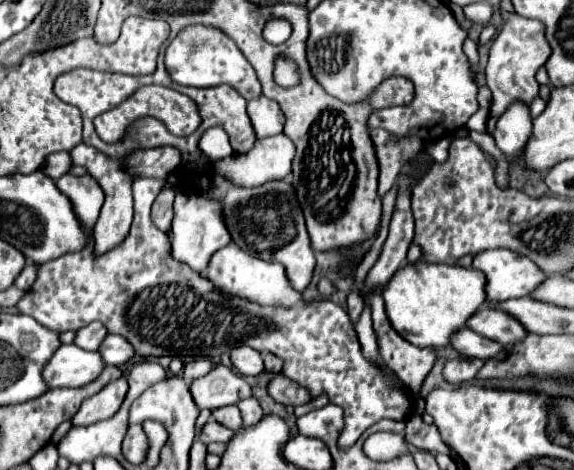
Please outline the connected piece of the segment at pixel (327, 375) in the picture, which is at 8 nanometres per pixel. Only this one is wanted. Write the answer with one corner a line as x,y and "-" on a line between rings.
171,175
167,179
155,177
137,177
132,183
134,200
134,217
131,231
123,245
115,247
107,255
93,257
93,241
79,253
67,253
55,261
47,261
39,265
39,275
33,287
23,295
17,303
19,313
31,315
43,327
51,331
77,331
93,321
101,321
109,333
117,333
127,337
127,341
135,347
137,355
181,355
191,357
219,357
223,351
229,353
231,347
249,345
259,353
273,353
283,361
283,375
291,381
307,387
313,397
319,397
323,391
329,393
329,401
333,405
343,407
345,411
345,429
339,437
339,447
351,447
361,433
377,423
379,419
407,419
411,415
411,397
407,389
399,385
399,379
391,369
379,369
377,365
369,363
357,341
355,327
339,305
331,301
315,301
303,303
283,309
283,307
259,307
257,303
247,303
243,299
231,299
221,291
215,291
211,281
205,275
195,275
189,267
175,261
171,257
171,242
163,231
159,231
151,221
151,205
157,199
159,191
171,183
177,185
177,177

